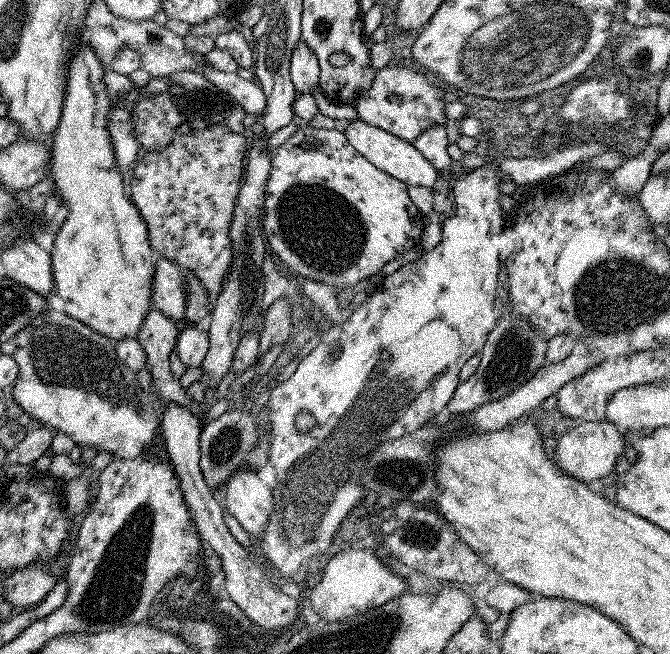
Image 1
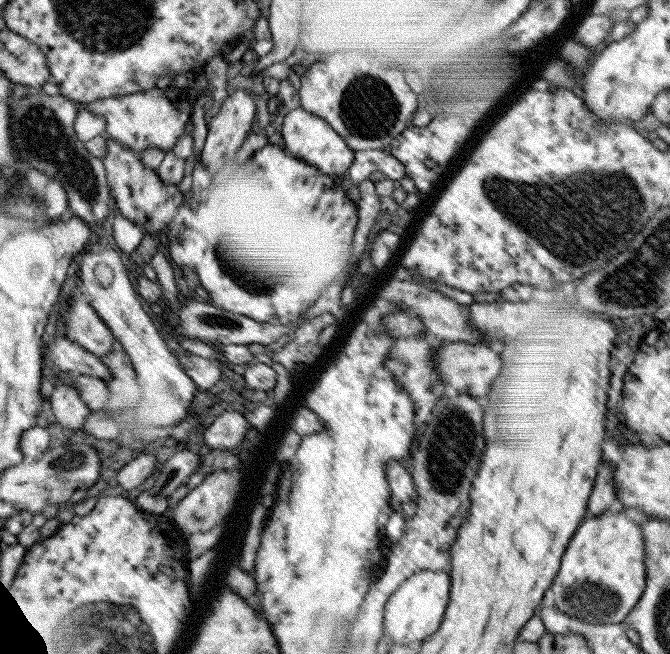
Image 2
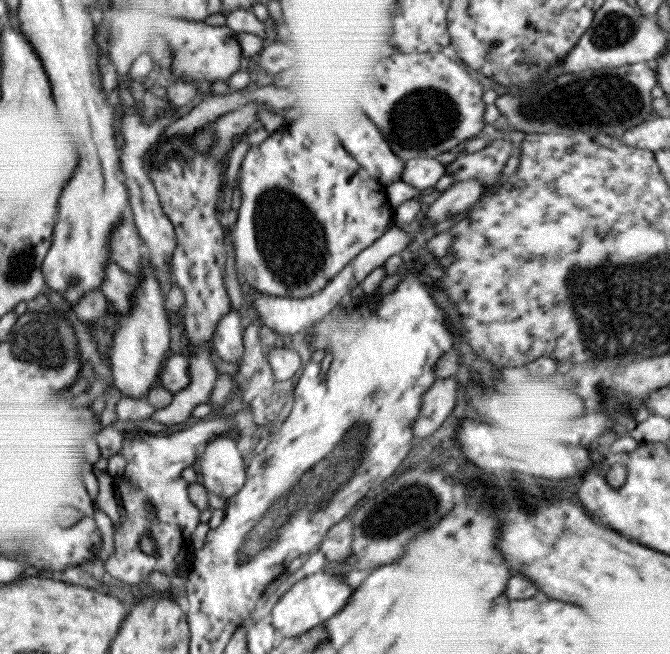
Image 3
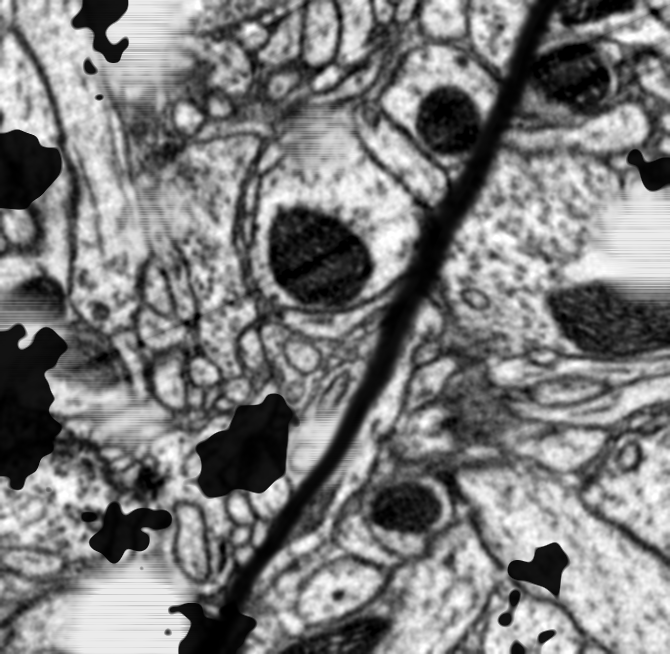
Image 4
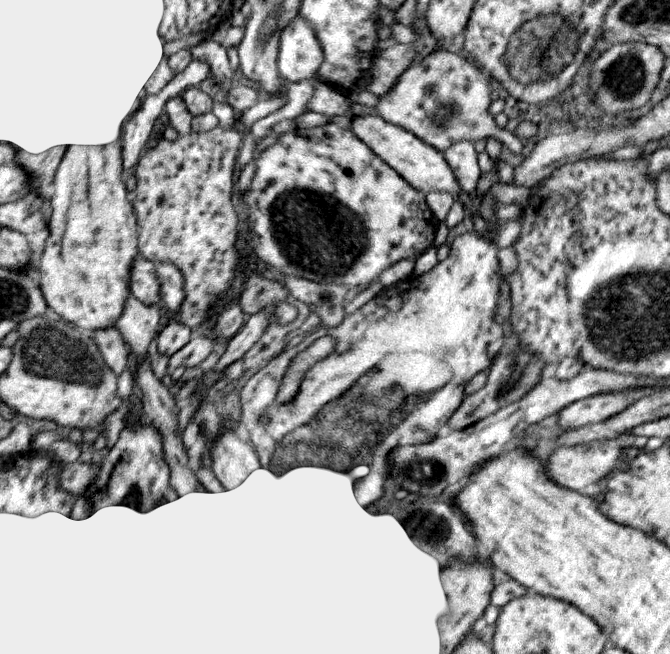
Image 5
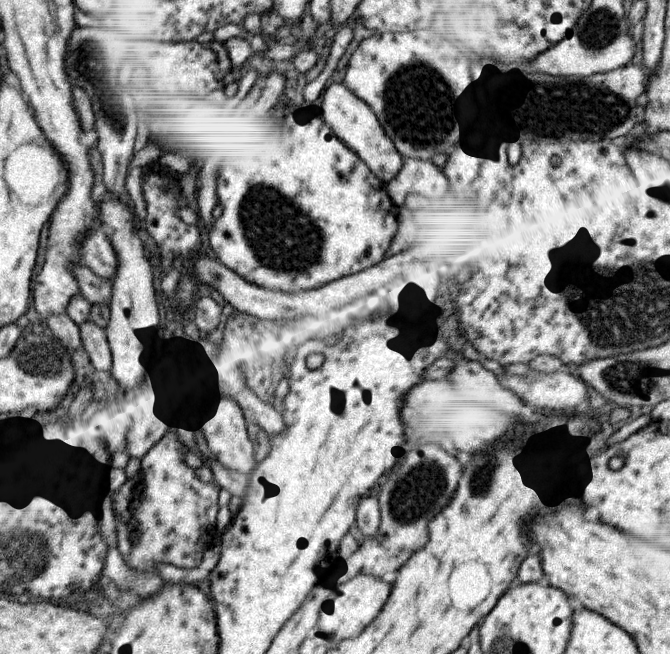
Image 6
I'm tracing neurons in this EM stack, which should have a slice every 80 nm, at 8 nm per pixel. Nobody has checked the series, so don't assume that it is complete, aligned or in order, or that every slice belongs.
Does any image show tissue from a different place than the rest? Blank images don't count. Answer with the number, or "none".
none

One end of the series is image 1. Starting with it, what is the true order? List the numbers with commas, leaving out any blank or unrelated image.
1, 5, 4, 3, 6, 2

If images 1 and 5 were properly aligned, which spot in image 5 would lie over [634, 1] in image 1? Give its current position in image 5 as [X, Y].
[626, 11]

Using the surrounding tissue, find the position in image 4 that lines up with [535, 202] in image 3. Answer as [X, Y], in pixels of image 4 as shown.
[491, 199]

